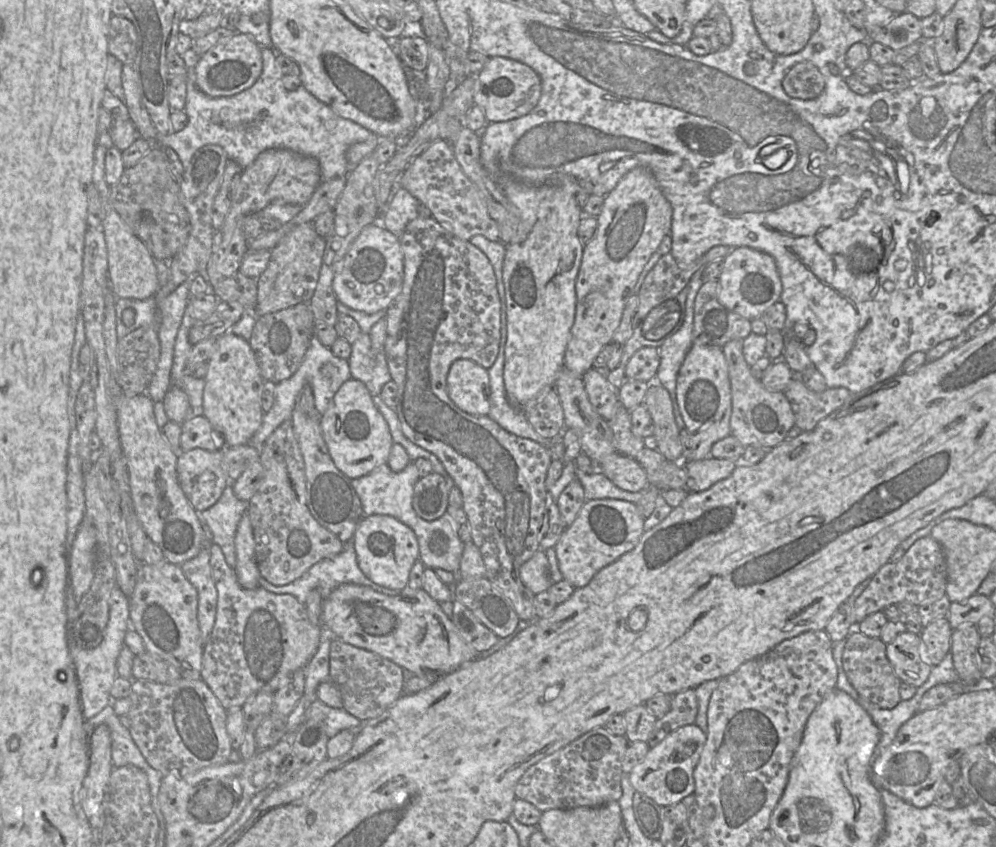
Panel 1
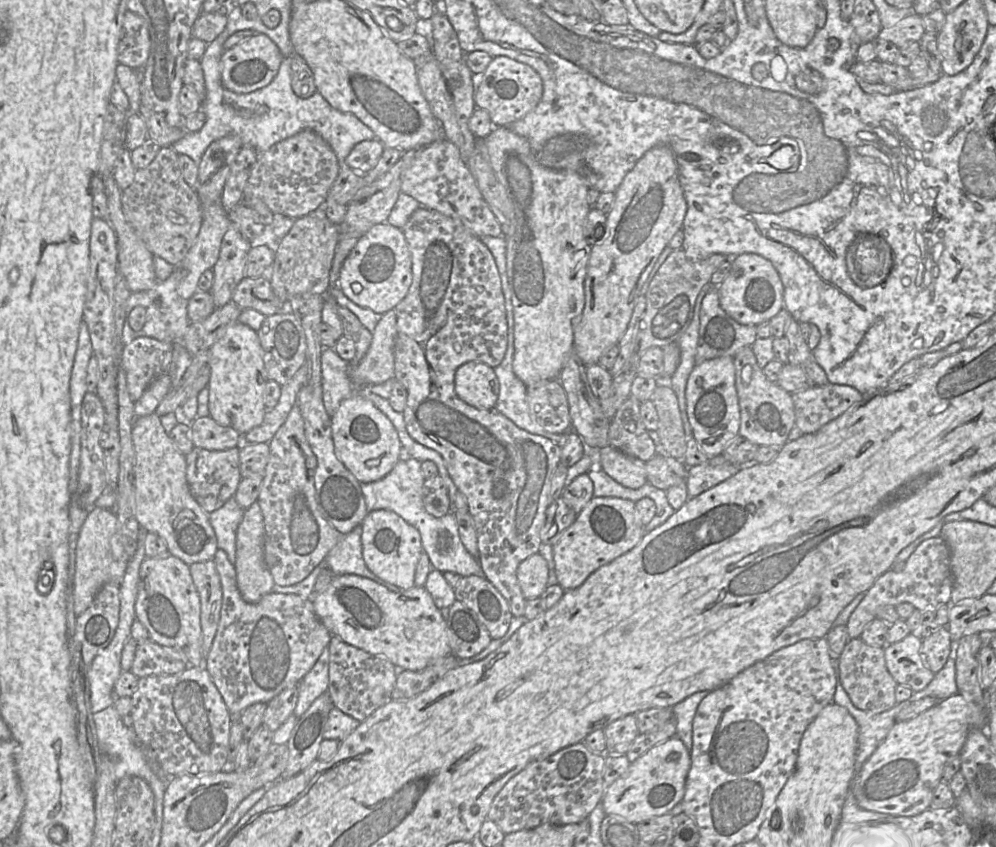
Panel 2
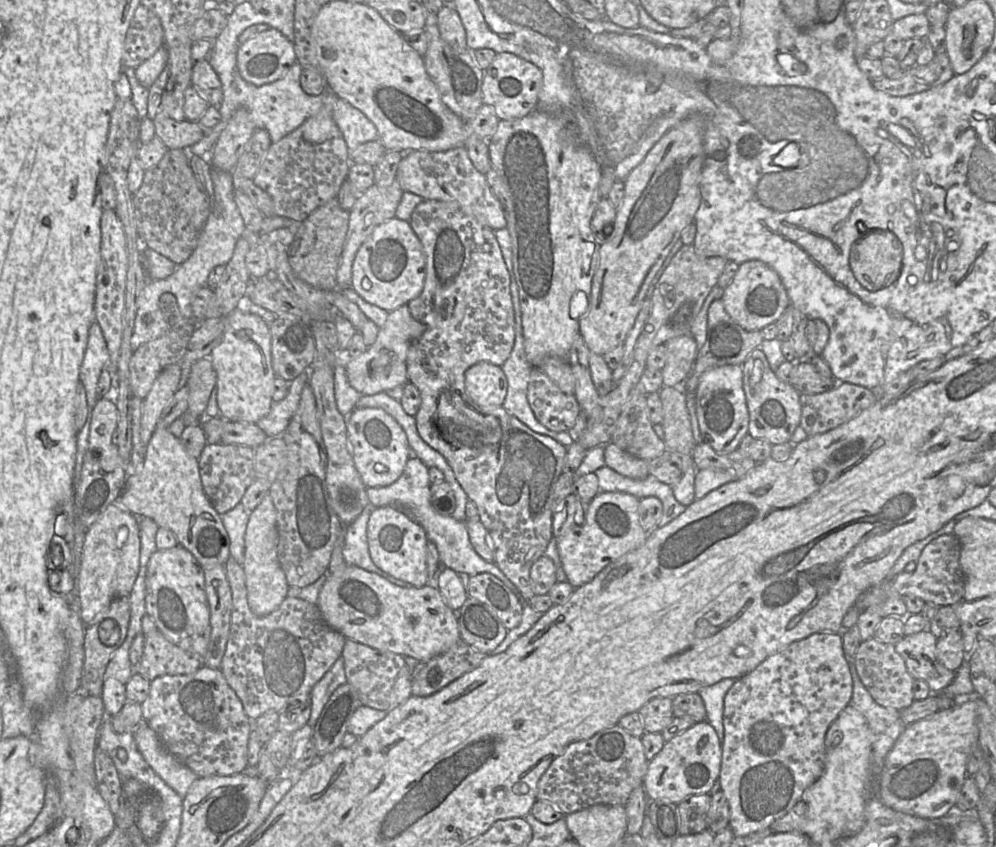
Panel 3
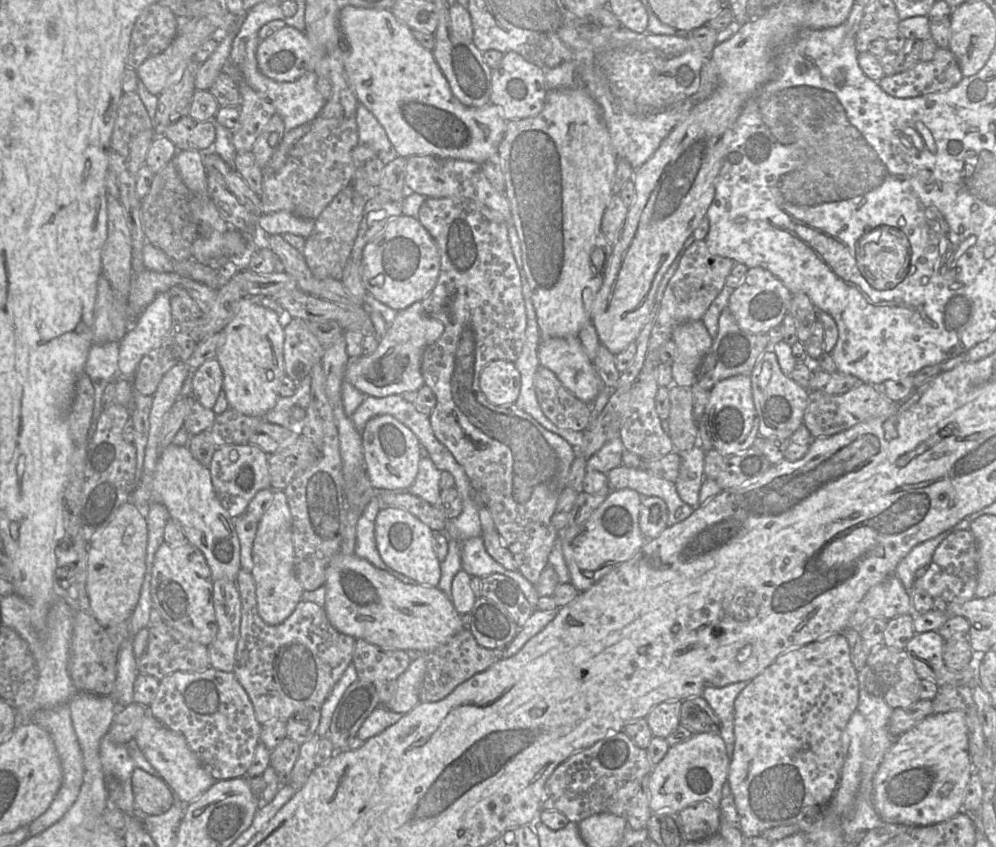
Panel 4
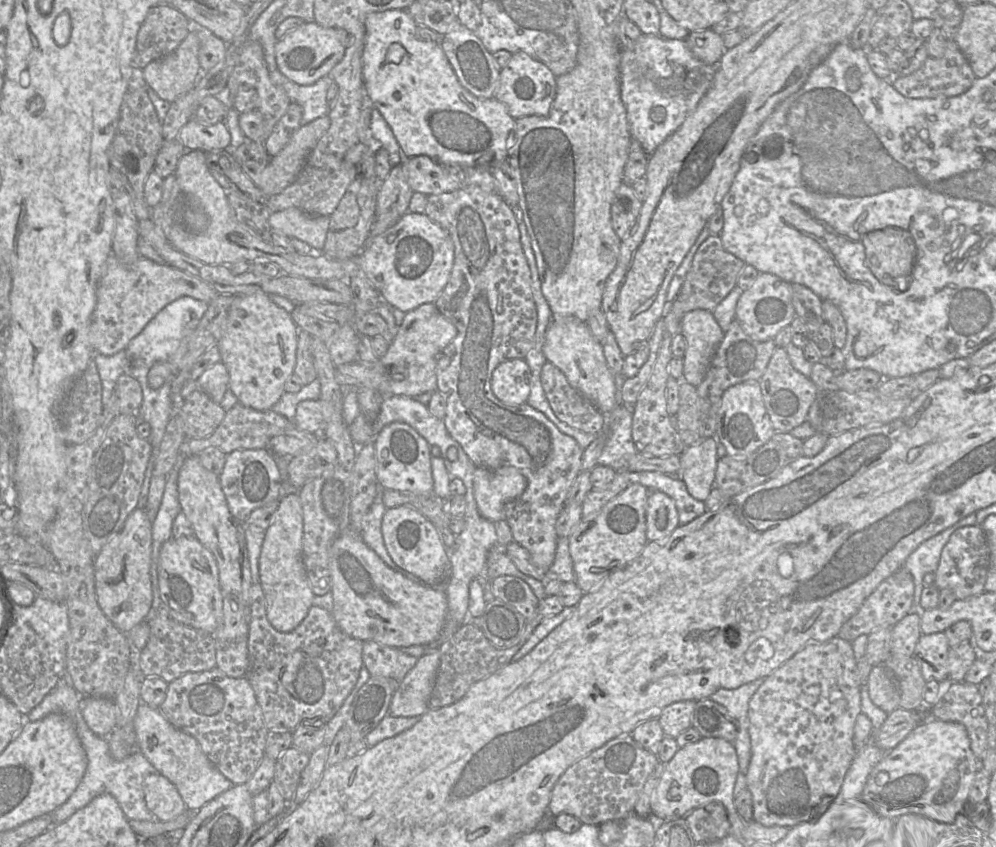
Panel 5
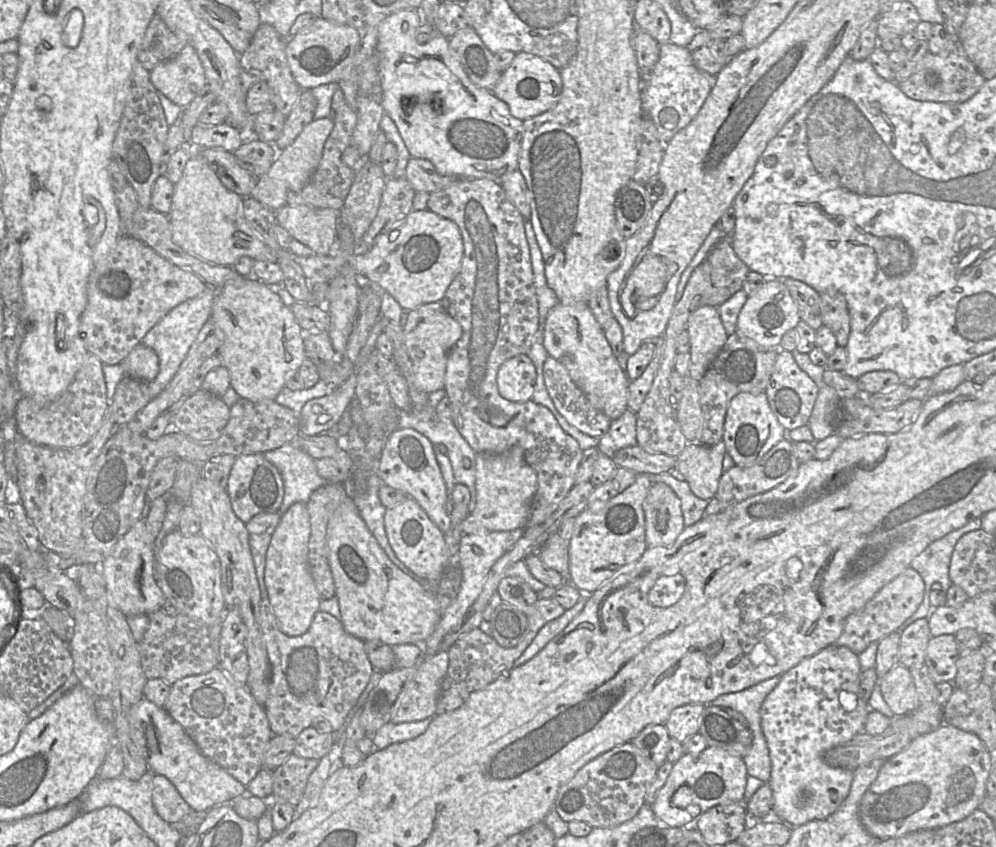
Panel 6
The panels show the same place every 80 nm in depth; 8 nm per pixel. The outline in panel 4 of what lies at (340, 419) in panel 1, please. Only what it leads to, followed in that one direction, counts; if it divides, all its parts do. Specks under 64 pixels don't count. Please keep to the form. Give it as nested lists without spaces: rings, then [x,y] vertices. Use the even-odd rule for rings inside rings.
[[[390,415],[369,420],[360,432],[364,465],[375,490],[407,490],[415,481],[422,457],[415,434]]]

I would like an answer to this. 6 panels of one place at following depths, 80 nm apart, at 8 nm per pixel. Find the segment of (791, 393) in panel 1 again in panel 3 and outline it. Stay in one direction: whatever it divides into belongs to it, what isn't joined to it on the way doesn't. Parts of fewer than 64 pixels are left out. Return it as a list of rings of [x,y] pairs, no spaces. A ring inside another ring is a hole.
[[[839,382],[839,385],[823,393],[801,394],[800,427],[809,435],[816,435],[834,429],[858,416],[871,407],[879,398],[878,390],[871,390],[863,386]]]

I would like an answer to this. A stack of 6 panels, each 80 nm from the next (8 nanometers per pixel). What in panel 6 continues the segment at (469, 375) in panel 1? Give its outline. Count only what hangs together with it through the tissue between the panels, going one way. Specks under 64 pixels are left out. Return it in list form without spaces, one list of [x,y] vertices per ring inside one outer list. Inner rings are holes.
[[[526,354],[506,360],[497,373],[500,395],[511,402],[531,400],[536,383],[536,368]]]

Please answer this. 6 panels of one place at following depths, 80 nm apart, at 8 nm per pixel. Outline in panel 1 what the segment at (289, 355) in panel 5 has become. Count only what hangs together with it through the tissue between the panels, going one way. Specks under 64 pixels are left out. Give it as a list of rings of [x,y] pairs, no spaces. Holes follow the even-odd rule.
[[[230,331],[217,338],[204,381],[202,416],[224,437],[226,447],[249,444],[262,424],[261,393],[265,383],[249,341]]]

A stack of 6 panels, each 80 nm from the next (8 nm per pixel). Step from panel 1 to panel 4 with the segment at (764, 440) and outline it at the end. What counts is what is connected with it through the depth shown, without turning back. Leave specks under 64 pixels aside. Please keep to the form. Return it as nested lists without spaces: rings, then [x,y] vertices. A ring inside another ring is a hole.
[[[772,349],[763,353],[749,377],[759,420],[759,436],[789,439],[804,422],[809,389],[800,386],[782,371],[777,356]]]

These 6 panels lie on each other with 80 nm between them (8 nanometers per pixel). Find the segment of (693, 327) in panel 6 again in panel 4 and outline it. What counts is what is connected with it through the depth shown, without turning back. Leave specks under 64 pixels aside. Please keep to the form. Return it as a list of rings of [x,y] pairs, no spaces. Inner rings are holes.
[[[696,320],[676,327],[672,339],[677,347],[676,358],[671,364],[673,383],[691,387],[703,358],[712,346],[713,337],[702,320]]]

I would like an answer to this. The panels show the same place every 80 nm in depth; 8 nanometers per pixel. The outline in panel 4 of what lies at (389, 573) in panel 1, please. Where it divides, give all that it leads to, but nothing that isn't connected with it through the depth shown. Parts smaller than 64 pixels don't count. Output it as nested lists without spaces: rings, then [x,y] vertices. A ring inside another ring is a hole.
[[[383,507],[375,520],[375,540],[382,560],[393,570],[418,583],[438,587],[441,562],[433,548],[434,531],[404,509]]]

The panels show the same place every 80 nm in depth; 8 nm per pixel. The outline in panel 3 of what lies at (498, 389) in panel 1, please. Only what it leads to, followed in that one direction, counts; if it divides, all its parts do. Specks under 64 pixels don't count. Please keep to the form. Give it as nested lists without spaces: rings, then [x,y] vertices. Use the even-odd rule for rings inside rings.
[[[515,323],[516,338],[509,358],[502,365],[506,375],[508,388],[502,407],[518,418],[534,432],[547,435],[568,447],[578,440],[574,431],[555,432],[546,428],[535,417],[528,399],[527,389],[532,371],[535,369],[526,359],[521,323]]]

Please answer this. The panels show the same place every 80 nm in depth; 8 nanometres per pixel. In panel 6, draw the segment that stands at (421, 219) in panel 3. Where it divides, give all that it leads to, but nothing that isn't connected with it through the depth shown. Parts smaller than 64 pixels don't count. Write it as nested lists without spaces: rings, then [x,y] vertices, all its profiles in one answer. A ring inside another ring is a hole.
[[[458,179],[432,193],[427,208],[457,224],[464,248],[460,269],[444,298],[439,301],[463,330],[461,338],[447,354],[444,390],[451,404],[452,421],[477,454],[500,454],[513,447],[522,448],[525,460],[537,474],[537,490],[531,501],[525,530],[543,523],[556,511],[575,485],[583,451],[578,442],[562,429],[548,408],[531,400],[511,402],[498,391],[499,367],[514,356],[527,354],[539,326],[538,301],[523,217],[508,200],[500,183],[488,179]]]

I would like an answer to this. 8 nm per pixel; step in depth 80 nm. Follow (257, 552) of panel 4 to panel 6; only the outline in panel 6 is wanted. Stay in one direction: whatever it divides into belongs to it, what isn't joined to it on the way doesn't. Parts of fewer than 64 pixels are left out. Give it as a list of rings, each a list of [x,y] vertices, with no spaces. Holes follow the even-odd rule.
[[[305,503],[292,504],[282,515],[271,535],[266,563],[264,582],[269,602],[279,628],[289,636],[301,636],[311,626],[315,614],[320,611],[322,600],[308,564],[308,545],[311,534],[310,517]]]

